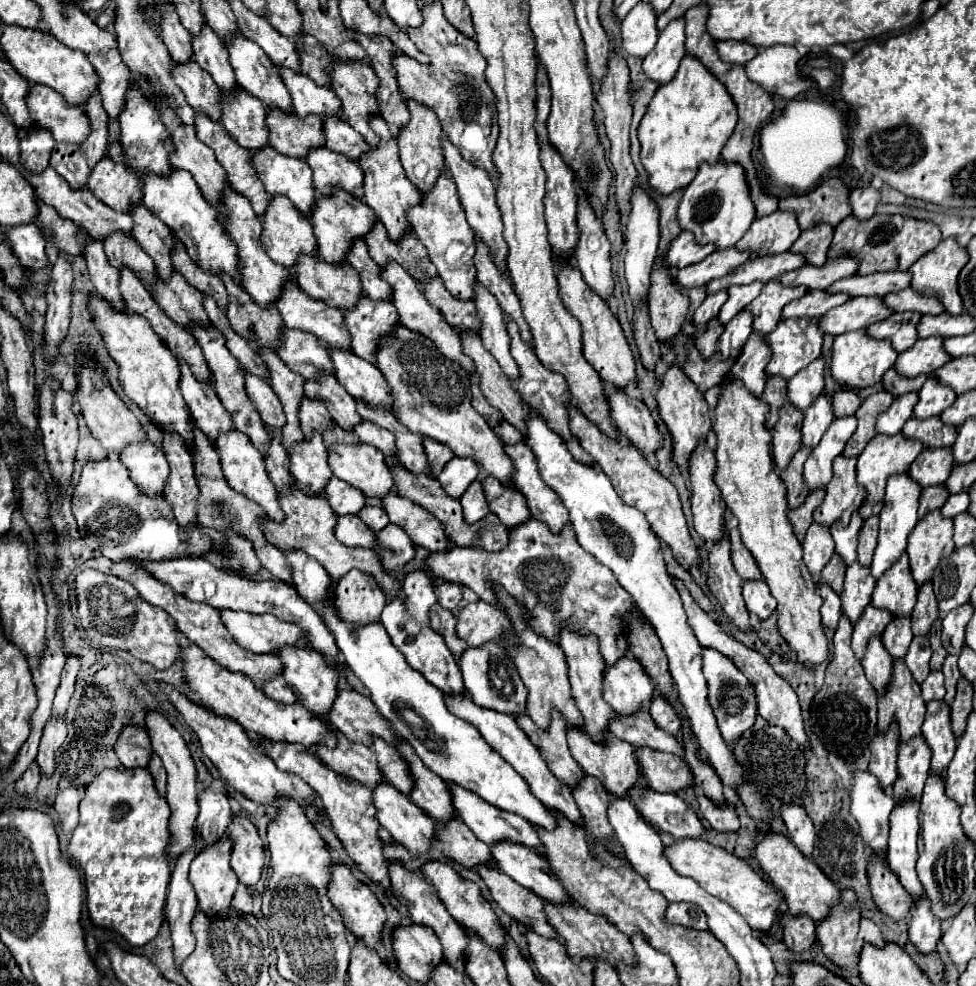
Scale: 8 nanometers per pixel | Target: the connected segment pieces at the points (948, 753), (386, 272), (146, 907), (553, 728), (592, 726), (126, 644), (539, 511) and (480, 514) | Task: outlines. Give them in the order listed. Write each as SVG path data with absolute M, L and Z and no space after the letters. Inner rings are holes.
M943 701L927 703L925 723L923 723L923 739L931 749L931 773L943 777L949 761L955 755L955 737L949 721L949 707Z
M389 259L389 263L387 263L385 267L381 267L379 275L381 275L381 279L383 279L385 283L389 283L389 287L391 287L391 291L393 291L393 293L391 293L391 301L393 301L393 305L397 307L397 313L399 313L401 323L403 323L405 327L415 329L415 331L423 333L425 337L433 339L433 343L437 343L437 347L443 351L445 357L457 361L463 369L467 369L469 373L473 373L473 363L469 363L469 359L465 359L465 355L463 355L463 351L461 351L459 333L441 317L441 313L439 313L435 307L431 307L431 305L425 301L425 297L423 297L421 291L417 289L415 279L413 279L399 263L395 263L393 259Z
M109 769L87 787L79 805L79 825L69 841L69 857L85 873L87 909L93 925L115 931L129 945L143 947L159 931L171 869L165 861L169 843L169 805L157 795L147 769Z
M557 709L551 711L551 725L547 729L541 729L539 725L535 725L527 713L515 715L515 721L527 733L531 743L539 749L541 757L545 759L547 767L557 775L557 779L573 787L573 775L577 775L579 765L571 757L567 747L567 739L565 739L567 723L563 715Z
M565 627L559 633L559 647L563 649L565 657L567 657L567 667L569 667L569 679L571 679L571 689L577 701L577 707L585 719L585 731L593 737L599 739L603 731L607 731L609 721L615 717L615 711L603 701L601 697L601 681L603 681L603 671L605 671L605 661L601 659L599 653L599 643L595 635L575 635L573 631L569 631L569 627Z
M83 569L75 577L75 595L77 619L89 643L107 649L127 651L135 659L145 661L155 669L167 669L179 659L181 635L173 619L165 611L161 611L161 607L145 603L145 599L137 595L137 589L131 583L95 569Z
M515 443L505 447L505 451L515 463L513 483L525 495L531 517L547 523L551 533L561 533L569 523L569 511L563 507L563 501L557 497L557 493L541 481L541 475L537 475L537 463L533 463L529 447L525 447L525 443Z
M473 481L469 485L469 489L463 493L461 507L463 507L463 519L469 525L477 523L479 519L483 519L489 513L489 507L487 507L487 501L485 501L485 495L483 495L479 481Z

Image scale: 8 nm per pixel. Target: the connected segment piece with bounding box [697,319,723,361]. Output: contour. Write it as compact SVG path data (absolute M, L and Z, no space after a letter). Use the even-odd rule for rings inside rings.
M713 319L713 321L709 321L707 331L697 337L697 349L703 359L709 361L717 353L717 341L721 337L721 331L723 331L721 325L717 325L717 319Z

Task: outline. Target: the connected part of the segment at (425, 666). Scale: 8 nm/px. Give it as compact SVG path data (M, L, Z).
M415 571L405 575L401 585L401 597L395 597L391 603L385 605L385 611L381 613L381 623L389 631L389 637L393 639L393 645L405 655L409 665L423 673L423 677L433 683L437 689L441 689L445 695L455 697L465 691L461 671L457 667L455 657L445 645L445 639L429 627L429 615L431 605L435 605L435 593L433 593L433 581L427 577L425 571Z

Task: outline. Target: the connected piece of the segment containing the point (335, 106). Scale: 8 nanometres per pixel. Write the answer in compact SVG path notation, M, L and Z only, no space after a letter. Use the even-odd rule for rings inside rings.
M275 65L275 69L293 99L293 111L297 115L301 115L301 117L305 117L309 113L329 115L329 113L339 111L341 105L337 103L337 95L333 95L333 91L329 91L329 87L319 87L313 79L309 79L307 75L295 73L289 67Z

